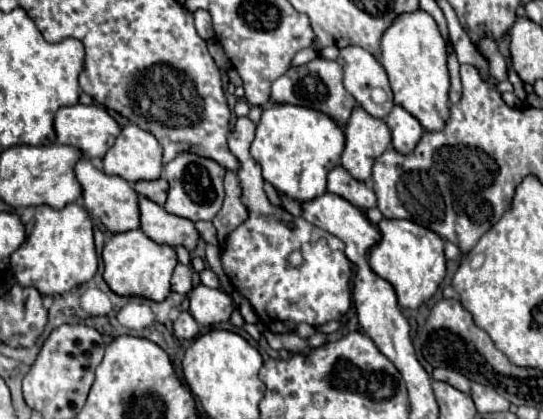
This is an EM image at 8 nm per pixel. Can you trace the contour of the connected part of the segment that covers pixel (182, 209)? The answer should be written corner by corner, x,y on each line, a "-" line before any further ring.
183,151
173,161
165,165
165,179
169,181
169,195
165,209
173,215
191,219
191,221
211,221
223,203
223,177
225,169
207,157

